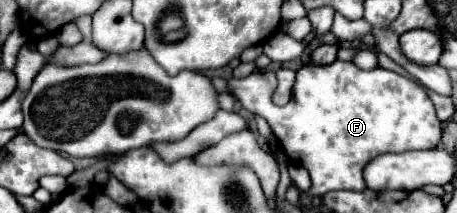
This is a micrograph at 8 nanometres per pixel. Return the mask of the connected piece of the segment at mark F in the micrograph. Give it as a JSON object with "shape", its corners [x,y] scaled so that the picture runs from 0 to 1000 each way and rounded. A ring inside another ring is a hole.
{"shape":[[[733,282],[716,310],[667,300],[650,329],[637,469],[628,498],[602,498],[593,479],[593,441],[602,432],[602,413],[606,357],[593,329],[558,329],[540,366],[501,376],[501,432],[523,469],[523,488],[562,545],[575,545],[589,573],[628,742],[676,798],[685,873],[663,901],[667,920],[707,920],[724,892],[794,892],[794,798],[816,742],[851,714],[952,695],[965,657],[965,563],[956,554],[952,498],[930,413],[908,376],[873,357],[834,310],[816,329],[790,329],[768,291],[746,282]]]}

